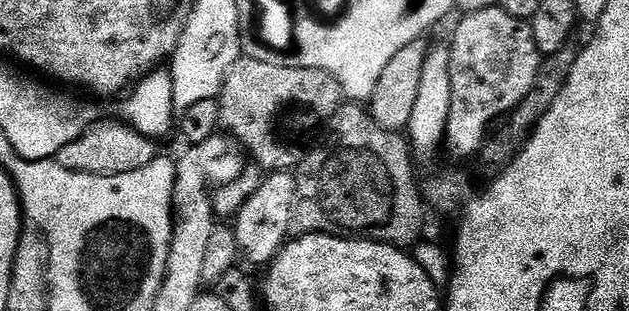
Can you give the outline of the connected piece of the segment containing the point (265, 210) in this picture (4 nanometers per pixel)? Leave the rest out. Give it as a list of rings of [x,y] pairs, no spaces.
[[[270,172],[263,177],[260,188],[256,188],[256,192],[249,197],[248,202],[232,220],[238,252],[245,261],[247,258],[254,266],[269,267],[278,251],[288,241],[295,200],[296,184],[293,173]]]

